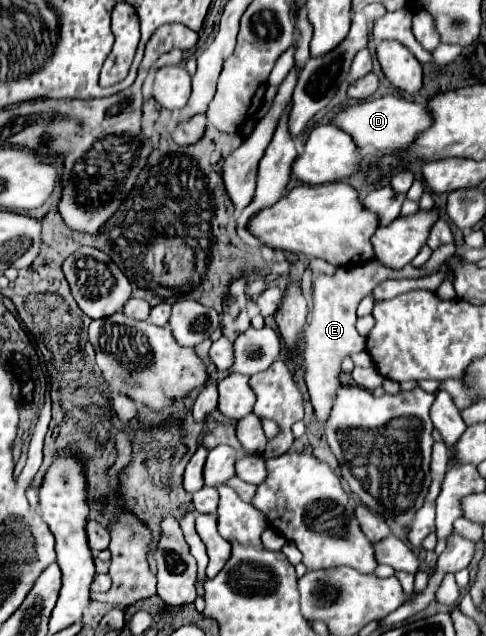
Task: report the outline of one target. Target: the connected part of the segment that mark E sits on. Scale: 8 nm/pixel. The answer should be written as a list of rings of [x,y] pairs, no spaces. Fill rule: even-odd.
[[[443,244],[437,250],[433,250],[431,258],[421,266],[409,272],[409,266],[401,270],[385,270],[379,262],[365,262],[365,264],[351,264],[341,266],[333,276],[319,276],[315,280],[315,304],[311,304],[311,326],[305,330],[305,350],[303,350],[303,366],[305,366],[305,384],[309,388],[311,404],[315,408],[317,420],[323,424],[329,414],[329,406],[333,402],[333,392],[339,384],[339,372],[341,372],[341,360],[353,352],[361,352],[365,348],[365,338],[359,336],[355,328],[355,310],[357,304],[371,294],[371,290],[387,280],[387,278],[421,278],[437,272],[437,266],[453,254],[455,244]],[[315,306],[315,316],[313,316]]]

